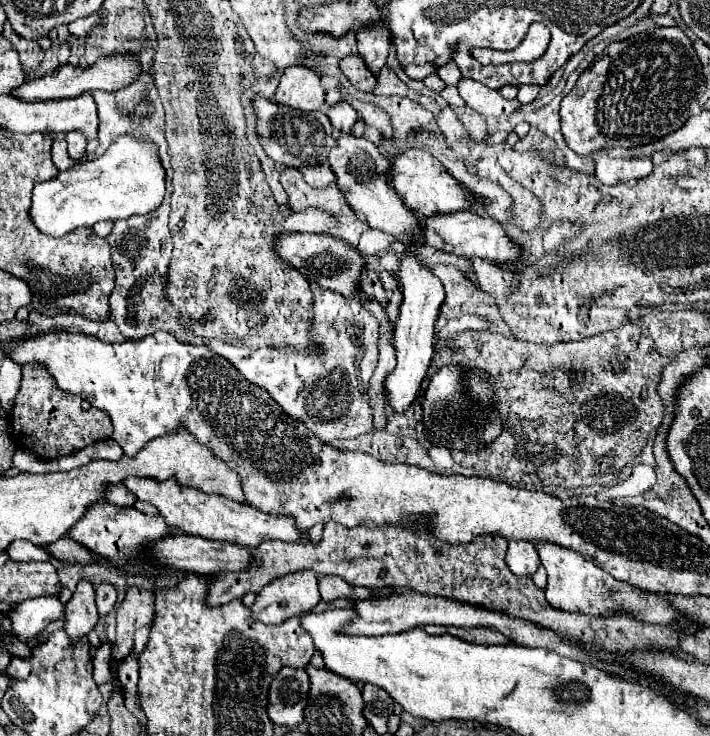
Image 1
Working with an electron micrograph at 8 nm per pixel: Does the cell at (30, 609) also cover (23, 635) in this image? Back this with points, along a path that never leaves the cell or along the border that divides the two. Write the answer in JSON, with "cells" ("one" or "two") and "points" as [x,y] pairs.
{"cells":"one","points":[[22,630]]}

